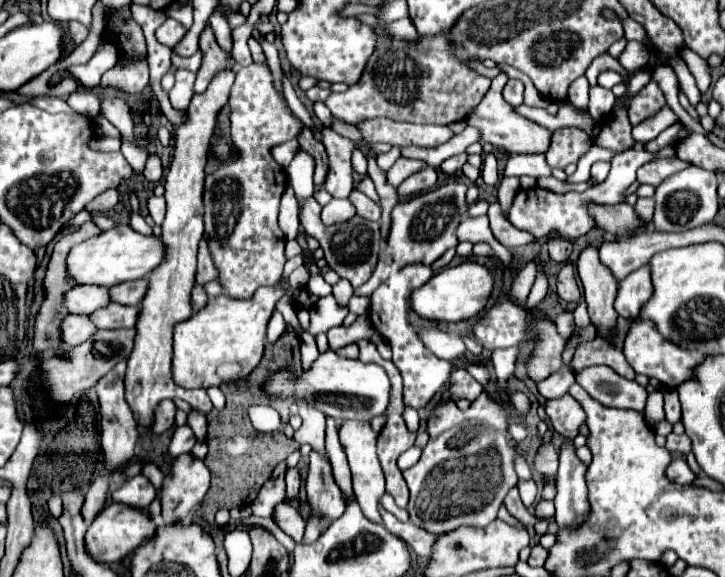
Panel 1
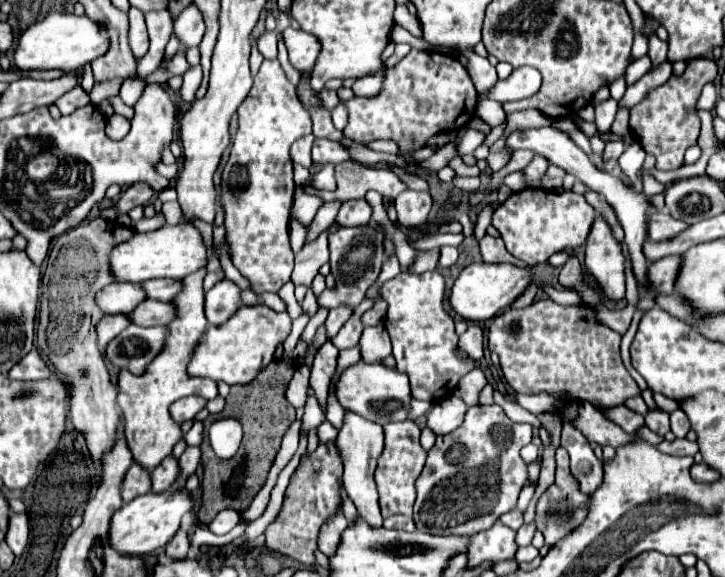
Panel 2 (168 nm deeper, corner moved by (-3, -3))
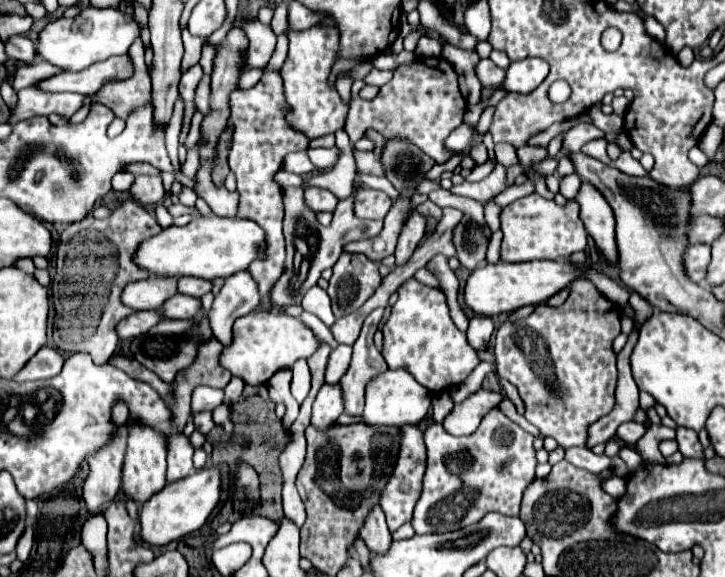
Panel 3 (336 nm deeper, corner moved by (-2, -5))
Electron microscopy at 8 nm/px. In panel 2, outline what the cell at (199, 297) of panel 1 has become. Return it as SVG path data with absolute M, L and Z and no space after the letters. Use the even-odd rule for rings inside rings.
M230 279L218 281L208 293L206 293L206 319L210 325L226 323L244 303L240 299L242 289L232 283Z

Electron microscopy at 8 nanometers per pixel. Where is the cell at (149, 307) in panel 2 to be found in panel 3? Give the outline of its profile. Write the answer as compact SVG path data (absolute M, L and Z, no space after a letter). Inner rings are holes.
M173 295L169 297L161 307L159 313L165 319L191 319L195 317L195 313L201 309L201 301L187 297L187 295Z

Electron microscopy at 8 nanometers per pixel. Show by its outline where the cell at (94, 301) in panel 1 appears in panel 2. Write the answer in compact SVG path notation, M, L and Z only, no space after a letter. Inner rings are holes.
M112 283L104 287L100 293L96 293L98 307L112 315L112 313L132 313L144 299L146 291L140 283Z

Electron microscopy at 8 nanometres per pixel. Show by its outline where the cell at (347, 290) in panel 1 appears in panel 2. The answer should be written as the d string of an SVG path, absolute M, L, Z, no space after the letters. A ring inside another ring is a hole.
M336 307L336 309L328 311L328 319L324 323L324 327L328 329L328 339L332 339L340 331L340 327L348 321L348 317L352 315L352 311L354 309L350 309L350 307Z

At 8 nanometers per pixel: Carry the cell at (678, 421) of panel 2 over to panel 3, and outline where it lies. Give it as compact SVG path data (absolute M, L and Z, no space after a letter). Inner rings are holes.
M677 427L677 437L675 441L679 443L679 451L683 453L683 457L695 457L695 459L703 459L703 447L697 439L697 431L687 429L687 427Z

